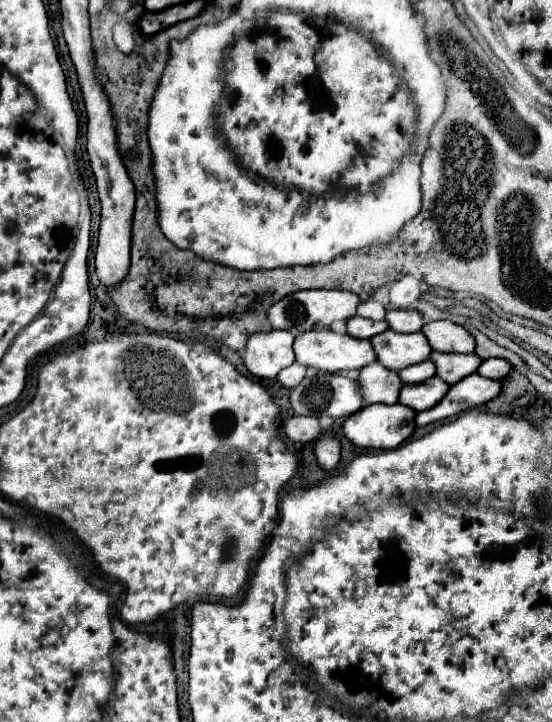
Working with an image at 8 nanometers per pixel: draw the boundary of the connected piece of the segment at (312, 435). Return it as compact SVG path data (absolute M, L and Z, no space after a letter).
M293 416L285 422L283 430L291 442L313 442L321 434L317 418L311 416Z

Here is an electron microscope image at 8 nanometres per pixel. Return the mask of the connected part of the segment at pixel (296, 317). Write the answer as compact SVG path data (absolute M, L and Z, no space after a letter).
M301 290L275 302L267 310L267 318L273 328L289 330L291 334L299 334L307 330L325 330L335 320L349 320L351 316L355 316L355 308L359 302L361 300L357 294L351 294L345 290Z

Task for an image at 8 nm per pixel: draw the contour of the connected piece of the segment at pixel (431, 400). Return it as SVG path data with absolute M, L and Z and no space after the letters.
M433 376L421 384L405 384L399 394L399 404L409 406L413 410L427 410L435 406L449 390L449 384L445 384L441 378Z

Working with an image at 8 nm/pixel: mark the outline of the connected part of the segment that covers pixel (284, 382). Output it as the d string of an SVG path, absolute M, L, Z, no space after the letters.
M293 362L289 368L285 368L279 376L277 376L277 380L281 382L281 386L285 386L285 388L295 388L301 380L303 380L303 376L305 376L305 366L301 366L299 362Z

